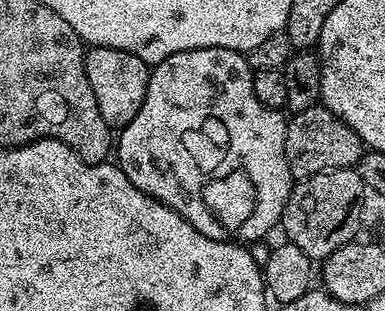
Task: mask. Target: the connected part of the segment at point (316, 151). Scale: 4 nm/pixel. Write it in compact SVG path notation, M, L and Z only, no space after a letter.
M318 103L302 113L293 113L285 126L285 158L290 178L300 179L319 175L319 171L351 169L361 159L363 146L359 135L335 116L330 109Z

